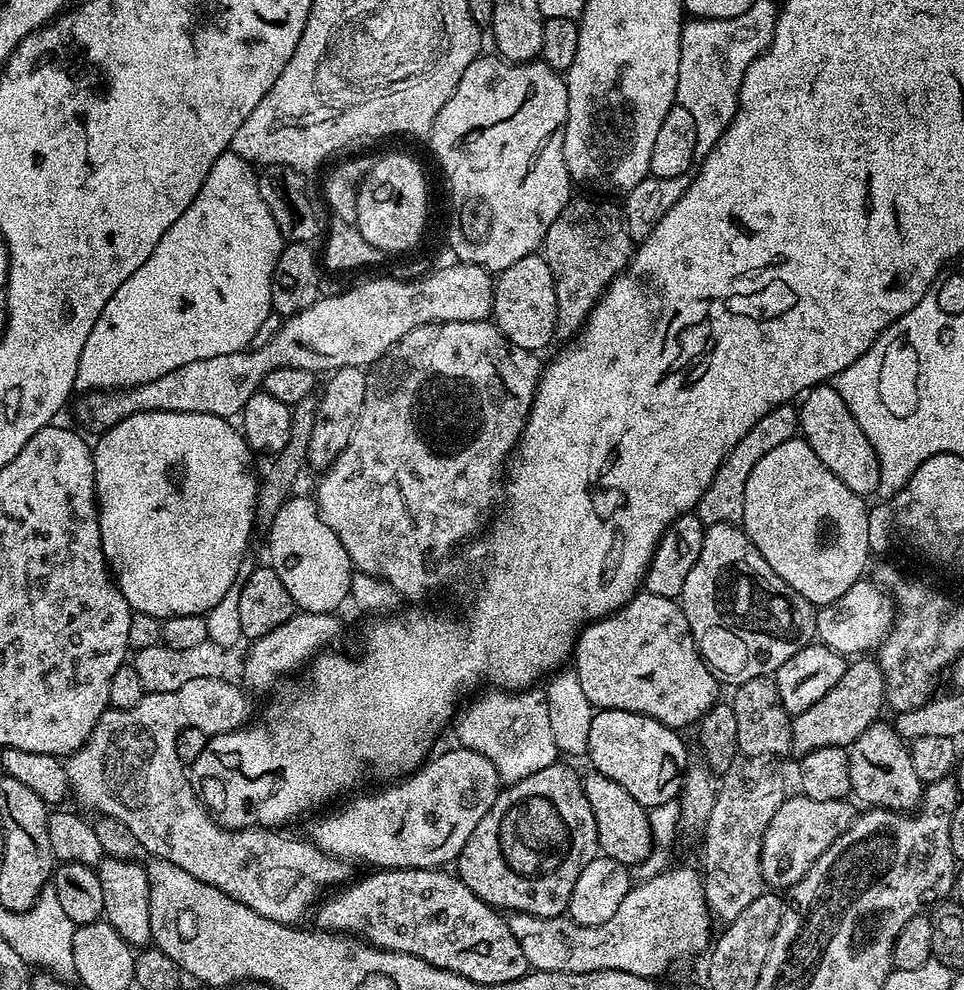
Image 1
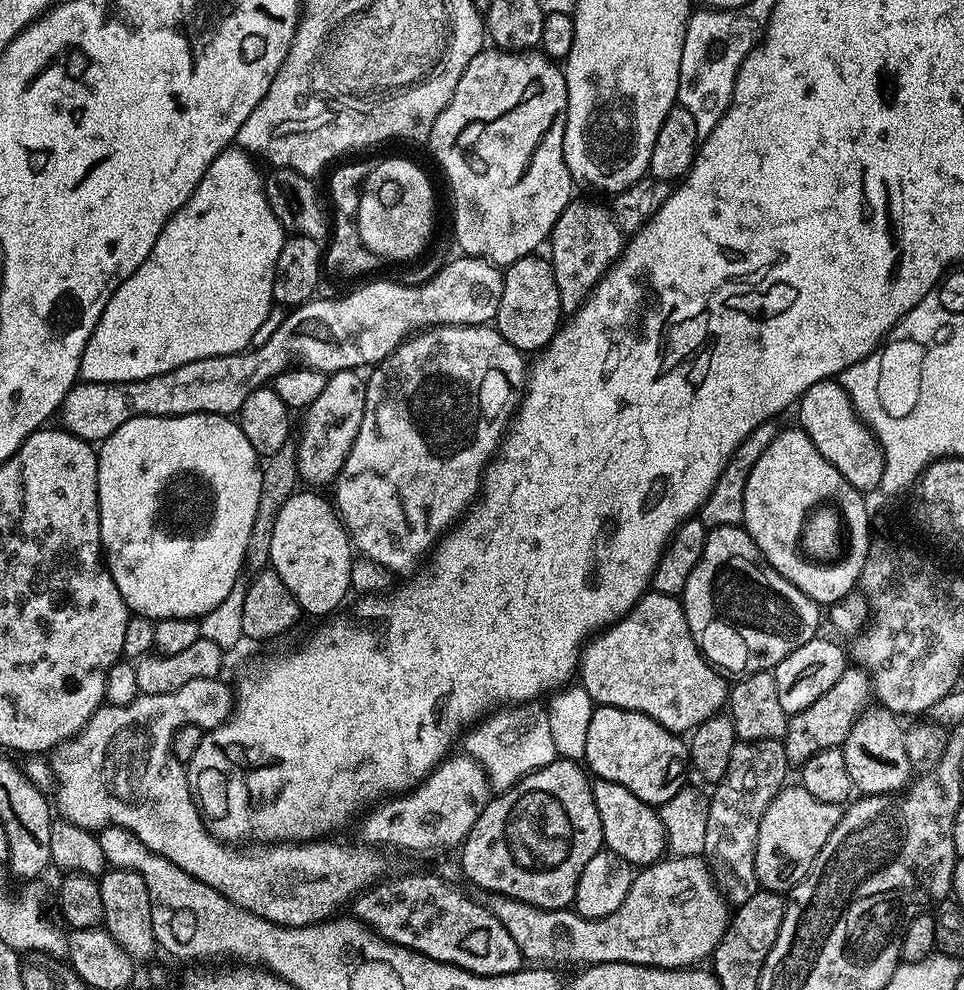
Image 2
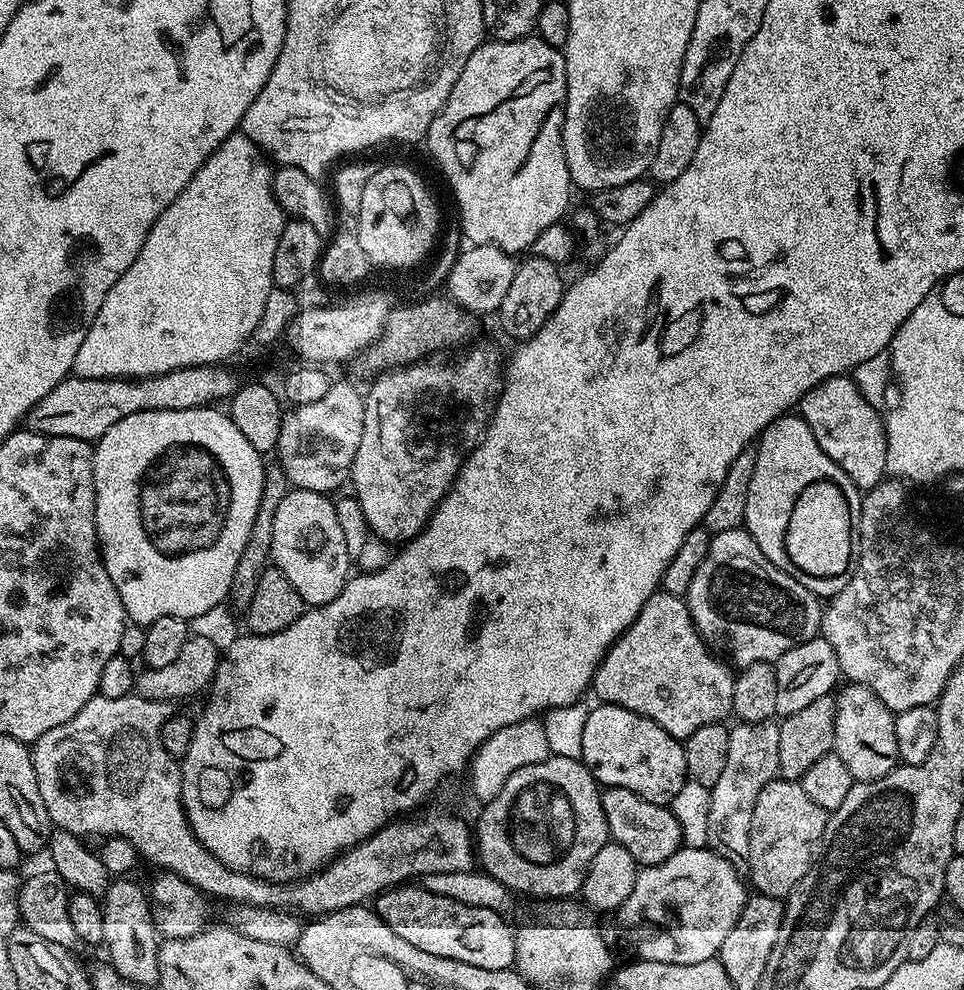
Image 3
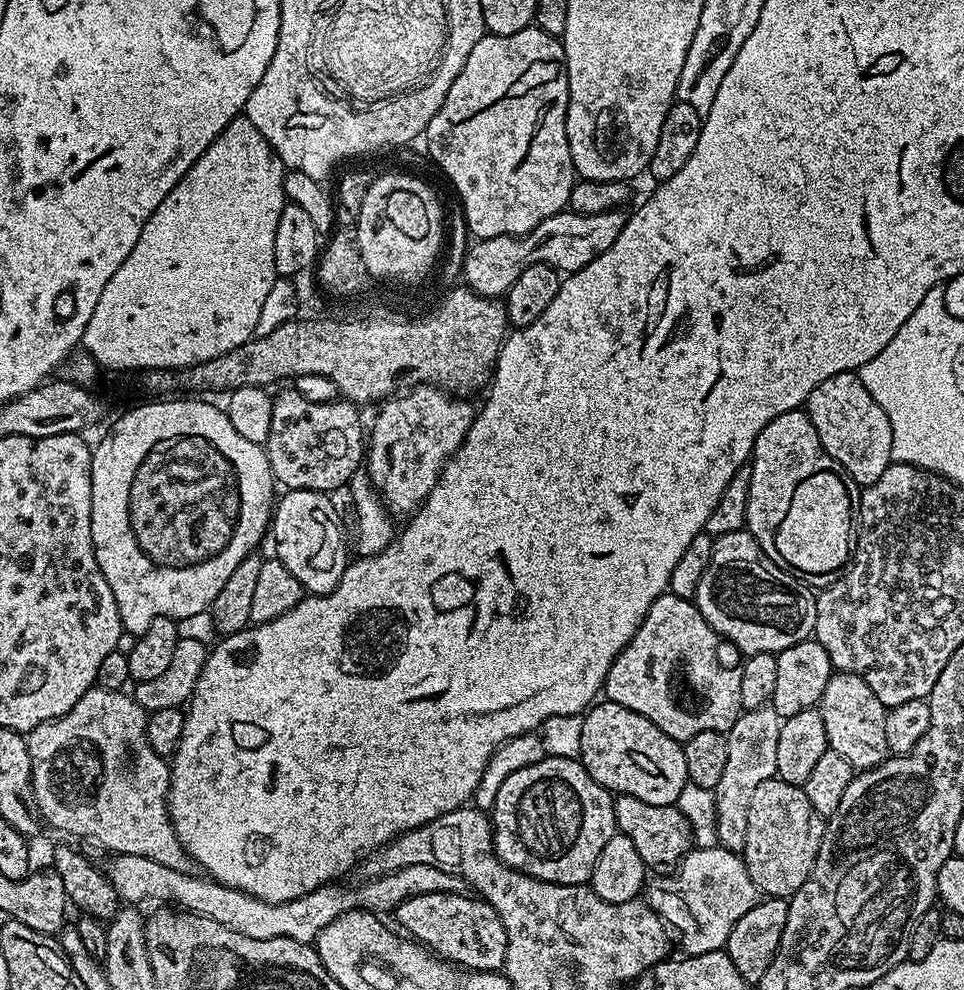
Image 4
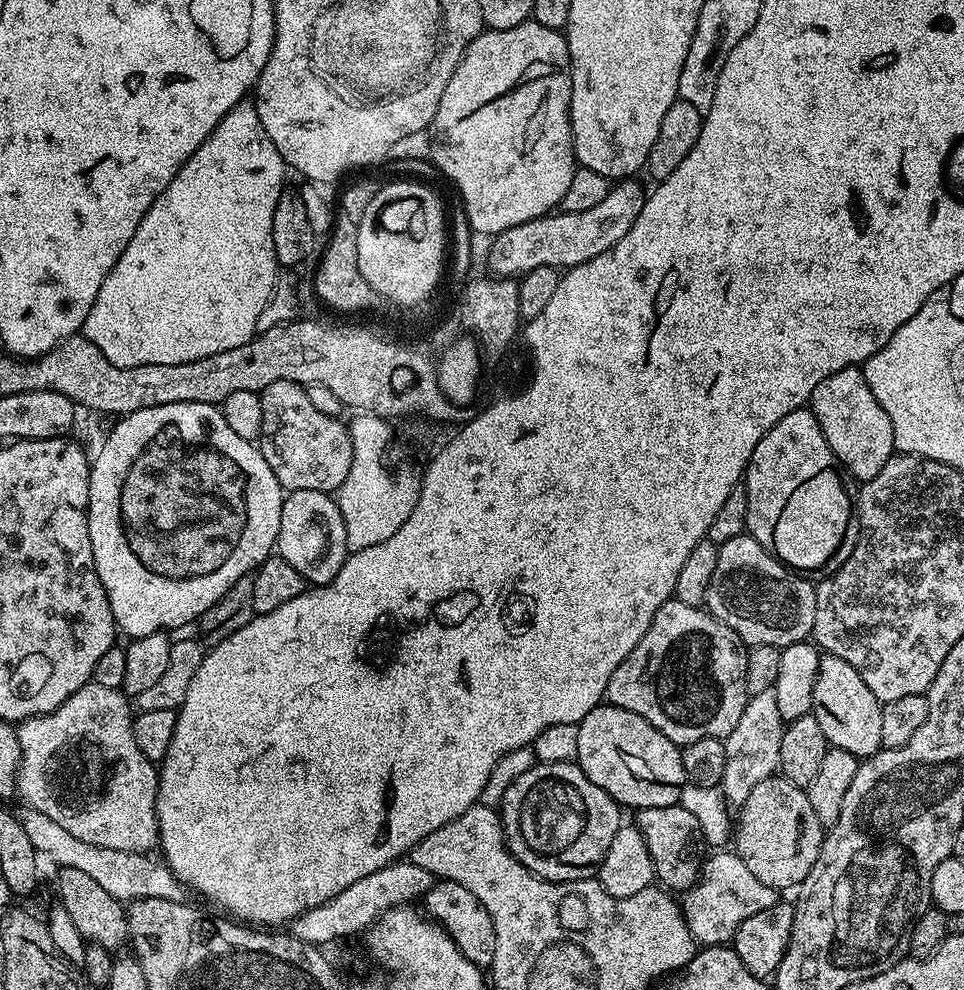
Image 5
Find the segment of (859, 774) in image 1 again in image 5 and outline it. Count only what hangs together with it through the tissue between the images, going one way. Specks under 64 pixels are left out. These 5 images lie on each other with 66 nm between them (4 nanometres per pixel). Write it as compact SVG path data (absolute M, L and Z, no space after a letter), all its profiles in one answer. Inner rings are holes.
M821 655L818 678L814 678L814 702L811 716L822 726L829 745L841 748L857 758L867 758L879 752L882 742L882 702L862 682L862 674L842 662L837 656Z

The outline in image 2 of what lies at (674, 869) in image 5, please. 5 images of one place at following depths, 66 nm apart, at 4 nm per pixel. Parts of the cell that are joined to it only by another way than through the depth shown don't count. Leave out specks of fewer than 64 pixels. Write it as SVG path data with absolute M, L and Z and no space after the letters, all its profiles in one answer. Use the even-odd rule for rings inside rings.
M597 779L592 785L594 806L598 806L598 818L602 818L602 834L604 848L618 854L633 866L651 866L661 859L666 852L664 823L660 821L660 813L655 807L642 798L630 794L626 786L618 786L618 782Z

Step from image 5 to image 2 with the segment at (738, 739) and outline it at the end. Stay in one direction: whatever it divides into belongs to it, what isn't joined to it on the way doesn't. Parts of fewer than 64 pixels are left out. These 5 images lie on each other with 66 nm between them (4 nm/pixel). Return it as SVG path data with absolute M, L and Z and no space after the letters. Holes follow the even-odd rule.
M740 740L730 754L726 774L711 789L704 856L711 861L714 878L731 905L746 902L758 890L754 870L758 826L766 806L785 787L788 771L790 765L780 740Z

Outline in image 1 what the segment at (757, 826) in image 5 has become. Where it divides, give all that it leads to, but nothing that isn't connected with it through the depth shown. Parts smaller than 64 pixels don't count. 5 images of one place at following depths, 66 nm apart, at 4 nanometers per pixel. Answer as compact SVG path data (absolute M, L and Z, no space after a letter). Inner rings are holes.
M803 794L789 795L778 806L766 834L762 838L760 865L765 885L772 890L790 890L822 858L825 850L840 835L842 826L847 826L854 819L854 811L847 799L818 802Z

